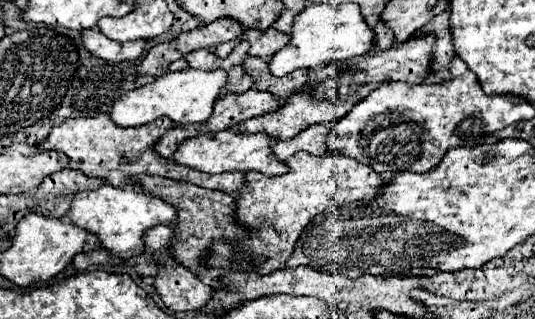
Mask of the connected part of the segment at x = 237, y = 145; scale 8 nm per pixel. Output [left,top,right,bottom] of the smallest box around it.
[170,130,288,176]

